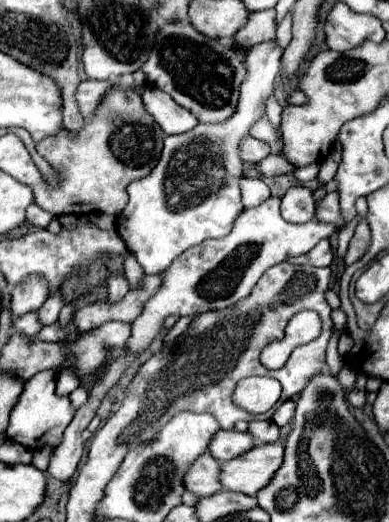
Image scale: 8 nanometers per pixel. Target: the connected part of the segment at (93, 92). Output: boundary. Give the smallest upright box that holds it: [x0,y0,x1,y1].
[77,81,117,119]

